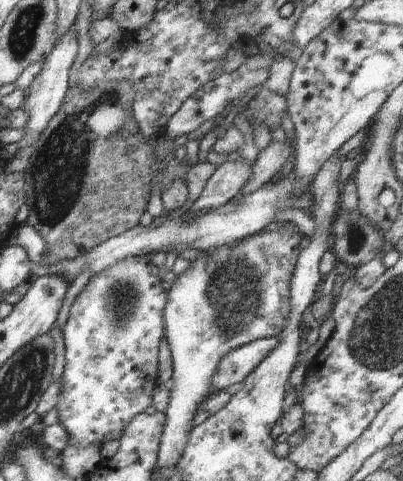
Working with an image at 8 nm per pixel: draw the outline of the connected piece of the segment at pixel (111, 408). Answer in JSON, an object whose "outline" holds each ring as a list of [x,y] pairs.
{"outline":[[[127,257],[114,265],[108,266],[100,273],[94,274],[89,279],[88,284],[83,288],[70,307],[69,317],[65,327],[63,328],[63,338],[65,344],[66,365],[65,372],[60,380],[60,397],[54,406],[55,412],[58,414],[58,422],[68,435],[68,444],[73,447],[89,447],[91,445],[103,446],[111,440],[117,440],[123,434],[126,426],[133,420],[134,416],[139,413],[145,413],[145,408],[151,406],[153,402],[153,390],[156,387],[158,377],[158,352],[159,345],[162,344],[164,338],[164,322],[163,309],[167,302],[167,291],[161,289],[161,281],[158,275],[159,268],[151,263],[147,258]]]}

